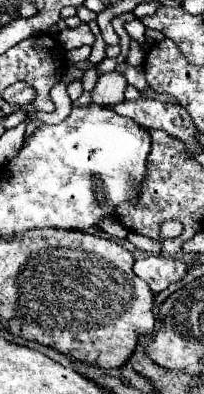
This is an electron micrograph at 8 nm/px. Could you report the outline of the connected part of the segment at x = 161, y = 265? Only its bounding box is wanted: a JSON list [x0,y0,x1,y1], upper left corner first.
[134,255,188,293]

